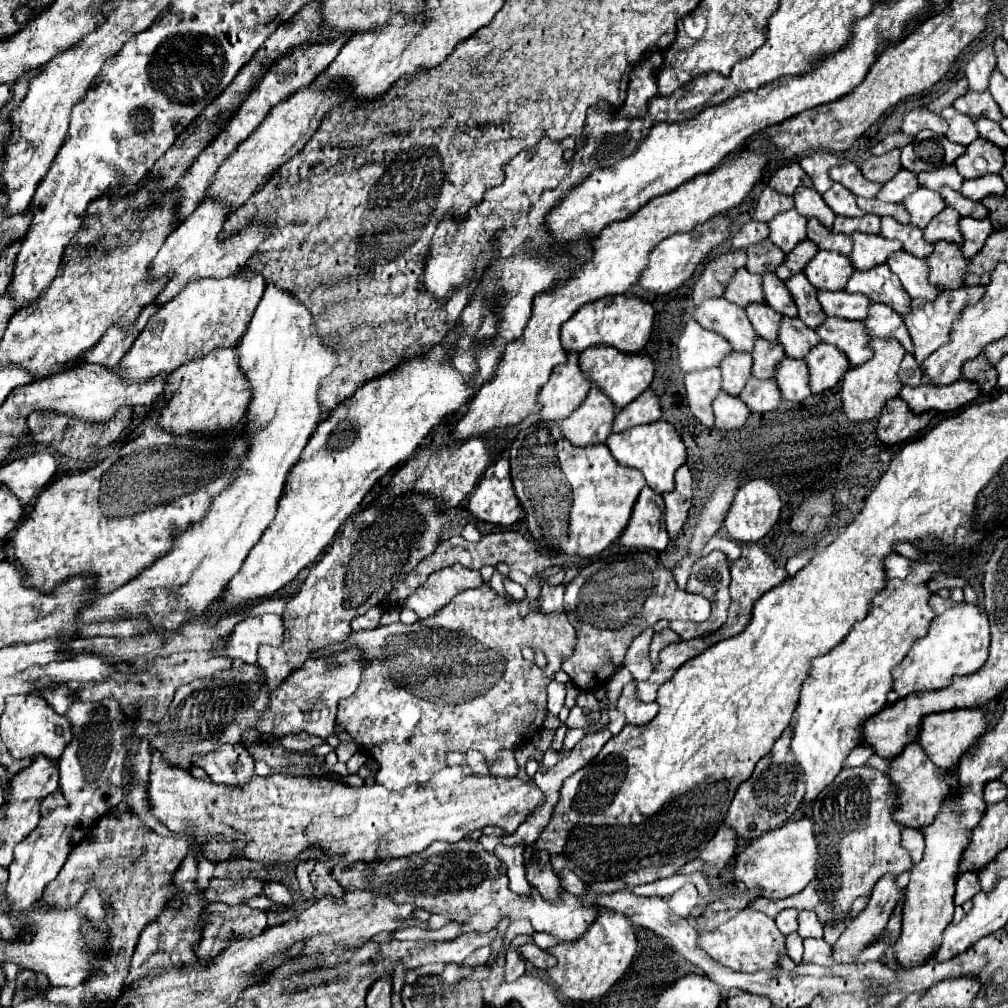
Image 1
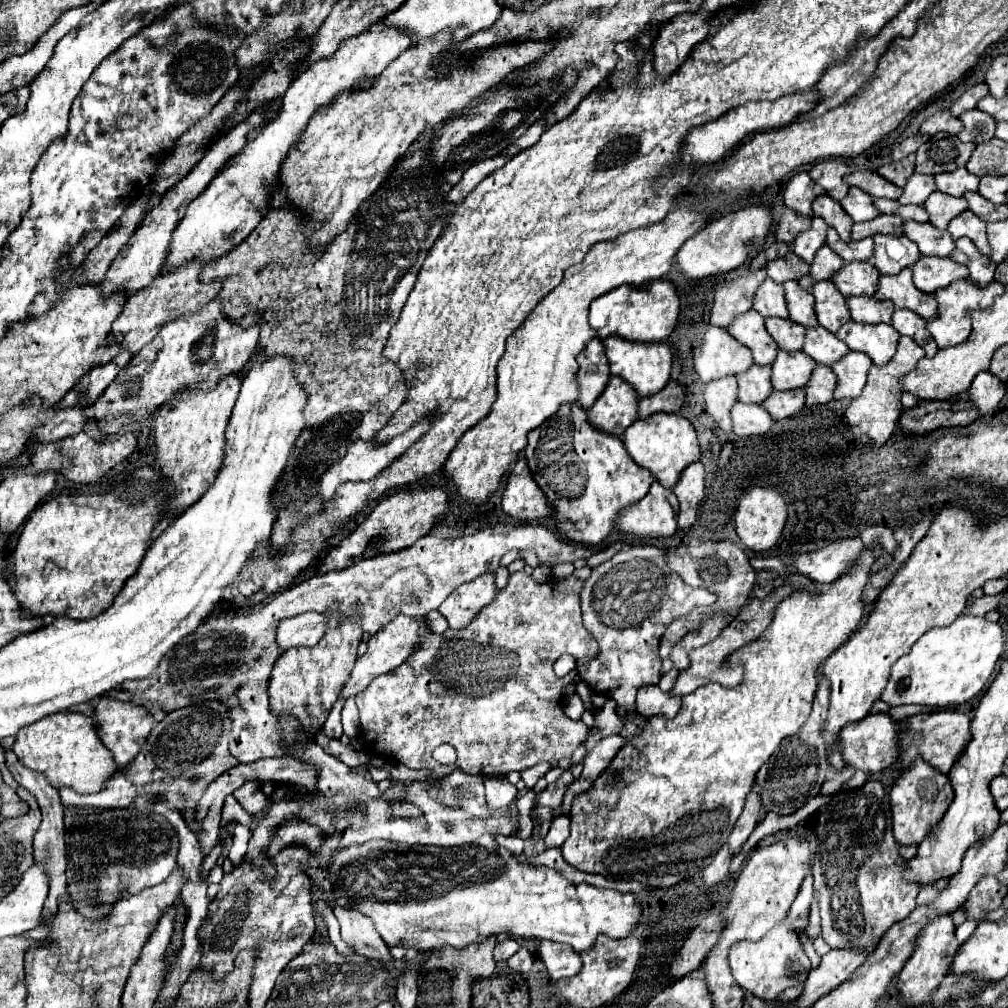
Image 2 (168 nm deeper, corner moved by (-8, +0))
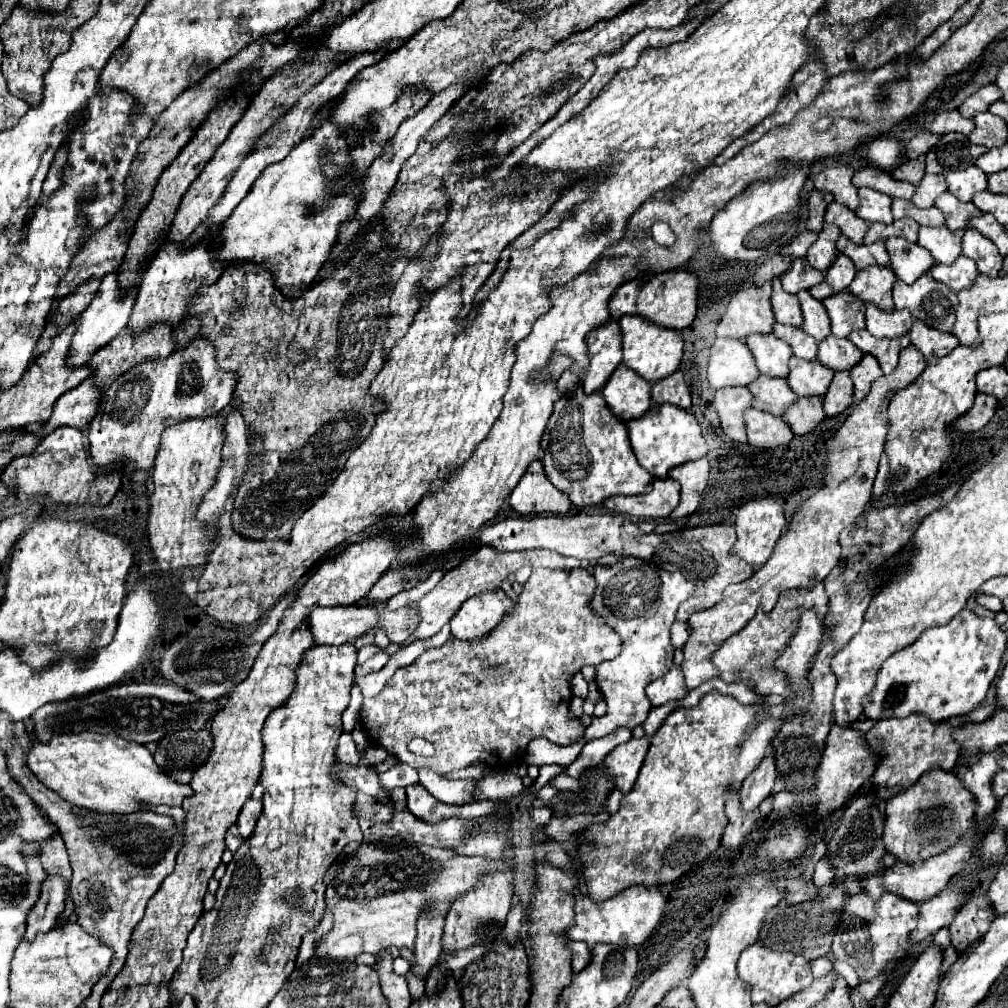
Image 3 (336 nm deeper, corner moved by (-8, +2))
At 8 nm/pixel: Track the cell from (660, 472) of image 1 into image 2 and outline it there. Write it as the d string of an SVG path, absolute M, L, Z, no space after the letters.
M656 413L644 421L634 421L634 425L628 427L628 431L622 437L626 451L634 459L636 465L650 469L654 477L664 485L666 489L672 489L676 481L680 479L680 473L700 457L700 445L696 439L696 431L688 419L682 415L664 415Z

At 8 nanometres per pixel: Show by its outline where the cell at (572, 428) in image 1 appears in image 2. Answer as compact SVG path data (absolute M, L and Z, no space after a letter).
M610 377L604 393L588 409L588 421L594 429L622 437L636 421L638 397L636 391L620 377Z

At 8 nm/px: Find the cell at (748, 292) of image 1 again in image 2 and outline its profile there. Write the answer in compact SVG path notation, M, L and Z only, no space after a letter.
M766 279L758 291L752 297L752 307L762 317L788 317L786 301L784 301L784 289L782 285L774 283L772 279Z

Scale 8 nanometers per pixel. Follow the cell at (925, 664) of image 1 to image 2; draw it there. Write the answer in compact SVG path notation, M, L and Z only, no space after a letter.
M960 615L952 625L924 633L912 651L894 663L890 681L882 691L882 701L892 707L908 703L936 707L966 703L984 689L1002 651L1004 637L998 623L984 617Z

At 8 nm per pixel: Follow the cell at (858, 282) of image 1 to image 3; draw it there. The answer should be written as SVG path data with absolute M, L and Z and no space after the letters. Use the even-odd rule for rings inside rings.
M922 275L912 285L898 281L894 285L896 309L908 309L916 319L928 323L938 331L952 331L956 319L956 293L930 275ZM936 295L936 299L934 299Z

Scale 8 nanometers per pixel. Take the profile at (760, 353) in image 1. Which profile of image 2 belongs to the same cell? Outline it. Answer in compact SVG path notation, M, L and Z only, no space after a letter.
M780 349L772 363L772 387L776 391L804 387L812 369L814 369L814 361L802 351L788 353Z

